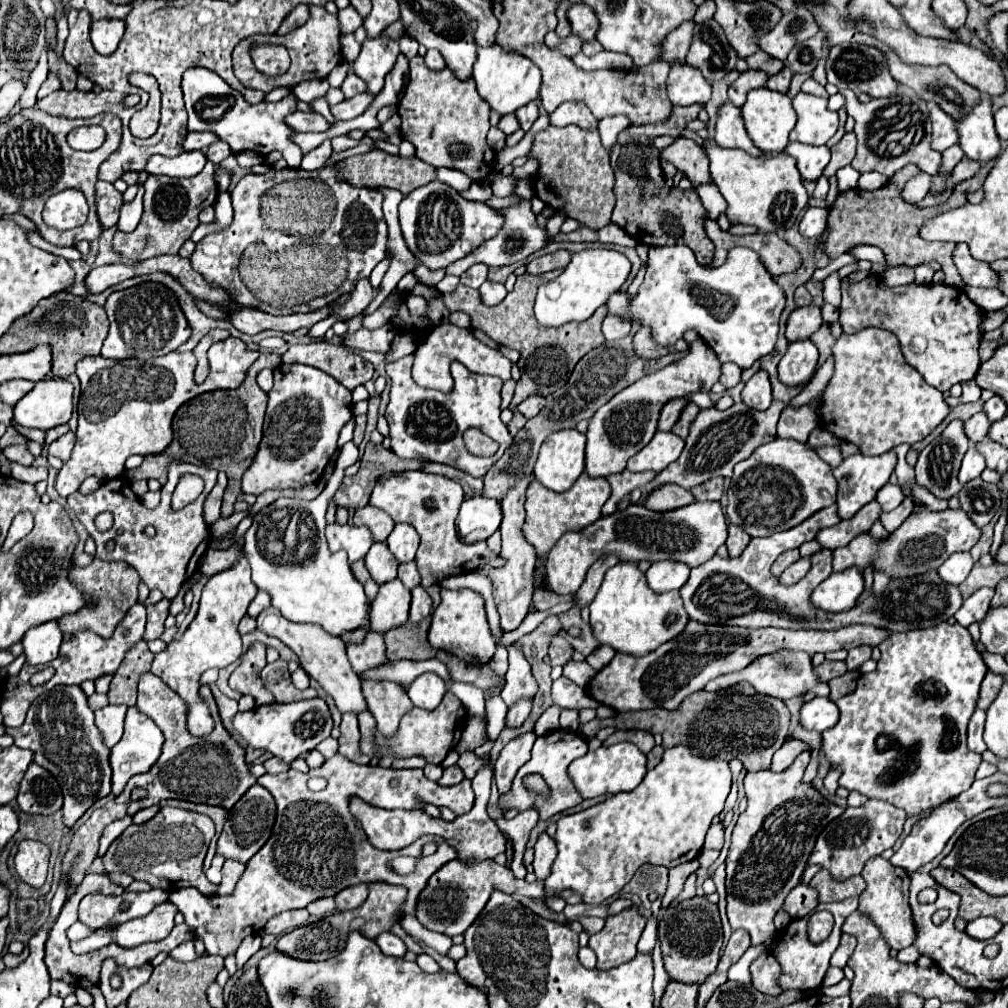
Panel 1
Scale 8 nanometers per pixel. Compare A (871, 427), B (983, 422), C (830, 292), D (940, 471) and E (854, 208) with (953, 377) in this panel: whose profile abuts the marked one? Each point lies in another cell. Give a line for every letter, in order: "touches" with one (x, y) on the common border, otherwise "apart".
A: touches (901, 351)
B: apart
C: touches (841, 293)
D: apart
E: touches (953, 286)

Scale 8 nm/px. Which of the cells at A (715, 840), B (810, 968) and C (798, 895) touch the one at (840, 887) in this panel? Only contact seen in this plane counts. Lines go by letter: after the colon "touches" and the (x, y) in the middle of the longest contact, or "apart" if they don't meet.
A: apart
B: touches (837, 901)
C: touches (815, 892)

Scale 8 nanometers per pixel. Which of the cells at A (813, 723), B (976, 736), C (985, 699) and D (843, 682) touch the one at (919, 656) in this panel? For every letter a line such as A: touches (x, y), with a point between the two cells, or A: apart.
A: touches (838, 719)
B: touches (966, 735)
C: touches (979, 688)
D: touches (851, 690)

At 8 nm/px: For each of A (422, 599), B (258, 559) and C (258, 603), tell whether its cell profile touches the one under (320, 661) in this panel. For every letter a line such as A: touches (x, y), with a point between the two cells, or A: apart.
A: apart
B: touches (303, 623)
C: touches (262, 611)

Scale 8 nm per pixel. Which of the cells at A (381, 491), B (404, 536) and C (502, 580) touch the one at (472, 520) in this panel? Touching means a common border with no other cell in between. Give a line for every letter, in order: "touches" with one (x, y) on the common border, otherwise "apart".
A: touches (457, 530)
B: apart
C: touches (502, 516)

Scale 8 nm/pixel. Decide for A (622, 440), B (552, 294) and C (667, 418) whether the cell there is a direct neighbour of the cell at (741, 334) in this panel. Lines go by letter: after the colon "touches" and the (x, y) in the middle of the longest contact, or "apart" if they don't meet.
A: touches (711, 349)
B: touches (609, 294)
C: apart

